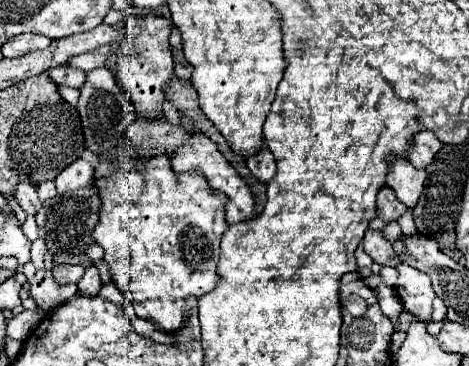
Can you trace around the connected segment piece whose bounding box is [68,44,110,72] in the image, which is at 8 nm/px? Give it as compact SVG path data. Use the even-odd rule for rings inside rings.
M106 44L106 46L98 46L98 48L92 50L92 52L84 52L84 54L76 56L76 58L70 58L70 60L68 60L68 66L78 68L78 70L84 70L84 72L90 72L90 70L94 70L94 68L104 66L108 52L110 52L110 46L108 46L108 44Z

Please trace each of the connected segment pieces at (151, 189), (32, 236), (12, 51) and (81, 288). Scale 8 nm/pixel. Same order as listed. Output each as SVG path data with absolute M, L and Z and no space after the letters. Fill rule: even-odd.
M122 138L115 148L110 150L108 154L102 154L100 160L102 162L112 162L112 166L116 166L116 170L104 178L96 178L96 186L98 186L98 194L102 200L102 206L98 210L98 222L94 226L94 234L92 238L104 248L104 260L110 266L110 274L112 280L120 286L120 290L132 298L132 305L136 310L138 318L150 320L158 330L162 332L176 332L178 328L182 328L186 324L186 312L190 308L194 308L198 304L198 298L206 292L210 292L216 282L218 282L218 274L216 274L216 266L218 266L218 254L220 254L220 238L222 234L228 230L226 218L224 218L224 206L226 206L226 194L222 192L214 192L202 178L202 174L198 172L186 172L186 174L176 174L170 166L170 160L166 158L166 152L160 148L154 148L150 152L150 156L146 156L142 162L136 162L137 153L132 146L127 145L128 140Z
M27 216L26 220L24 221L24 224L22 225L22 230L30 241L33 242L38 238L38 226L36 224L34 216Z
M24 34L24 36L12 38L12 42L6 42L2 46L2 54L4 54L4 58L18 58L18 56L24 56L32 50L42 50L50 42L52 42L50 38L44 38L38 34Z
M94 266L92 268L86 268L86 274L78 282L78 292L82 296L96 296L100 292L100 288L102 288L102 282L100 282L98 270Z

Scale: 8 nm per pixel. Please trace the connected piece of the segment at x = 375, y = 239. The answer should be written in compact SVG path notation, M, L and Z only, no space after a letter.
M366 230L366 236L362 240L362 246L364 246L364 252L380 266L398 266L400 264L400 258L398 254L394 252L392 244L382 236L382 232L372 232L372 230Z

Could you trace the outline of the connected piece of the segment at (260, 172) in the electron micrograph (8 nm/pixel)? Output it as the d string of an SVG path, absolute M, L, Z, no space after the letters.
M264 146L258 154L254 154L252 158L248 158L246 160L246 164L248 164L248 168L250 168L250 172L260 180L260 182L270 182L272 178L274 178L274 174L276 174L276 162L274 162L274 156L272 156L272 152Z

